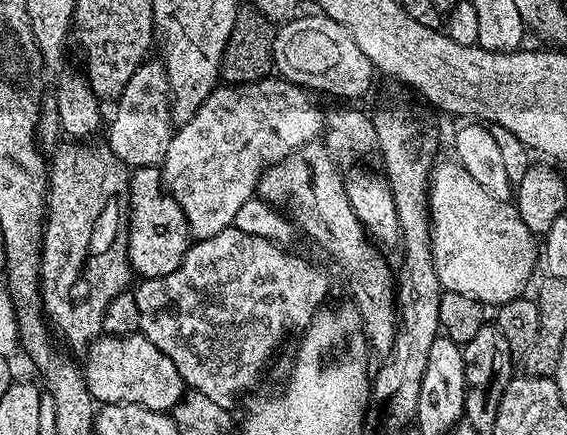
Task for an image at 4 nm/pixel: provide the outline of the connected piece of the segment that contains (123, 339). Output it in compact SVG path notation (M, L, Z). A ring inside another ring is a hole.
M140 333L134 335L100 334L92 339L91 346L86 348L86 355L87 360L82 360L81 363L83 380L87 382L87 391L96 404L132 403L133 405L141 405L150 411L167 413L177 406L179 399L184 395L185 384L176 365L173 365L173 361L165 353L159 352L152 341L147 340Z

